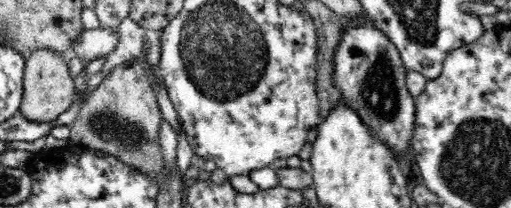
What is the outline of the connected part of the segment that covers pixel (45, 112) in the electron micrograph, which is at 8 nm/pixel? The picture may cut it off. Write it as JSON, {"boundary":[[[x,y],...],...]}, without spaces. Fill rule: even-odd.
{"boundary":[[[40,48],[34,50],[31,56],[25,59],[23,74],[23,97],[20,112],[30,122],[48,124],[56,120],[62,112],[66,112],[75,98],[75,79],[69,73],[67,58],[62,58],[58,52]]]}

